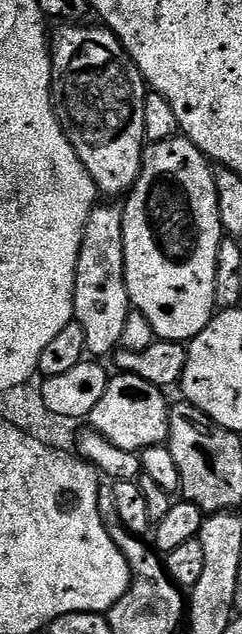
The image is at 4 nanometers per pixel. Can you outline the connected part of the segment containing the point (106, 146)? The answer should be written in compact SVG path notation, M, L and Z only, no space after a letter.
M61 24L51 34L51 100L53 111L71 144L75 156L87 168L102 195L128 195L141 171L143 151L147 145L143 132L143 108L147 87L145 79L129 59L121 41L108 28L86 24Z

